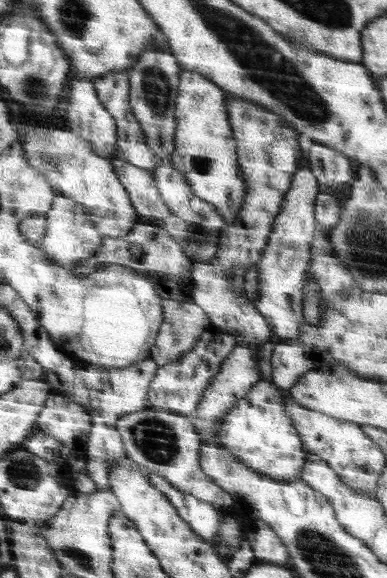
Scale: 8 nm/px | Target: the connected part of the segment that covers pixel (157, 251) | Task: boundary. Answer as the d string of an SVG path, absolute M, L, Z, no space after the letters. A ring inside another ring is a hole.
M146 222L138 223L130 236L114 238L105 235L104 245L99 253L91 259L83 260L74 271L81 276L85 276L108 264L123 264L144 274L153 272L160 273L160 275L166 273L179 277L188 276L191 284L195 282L193 280L195 261L190 256L187 256L187 253L172 236L172 233L168 233L166 229Z

